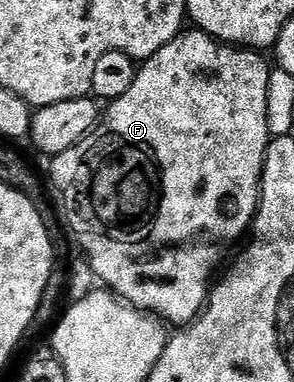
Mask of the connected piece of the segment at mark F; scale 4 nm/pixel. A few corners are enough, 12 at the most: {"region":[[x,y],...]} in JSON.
{"region":[[187,29],[50,178],[174,328],[258,213],[272,66]]}

